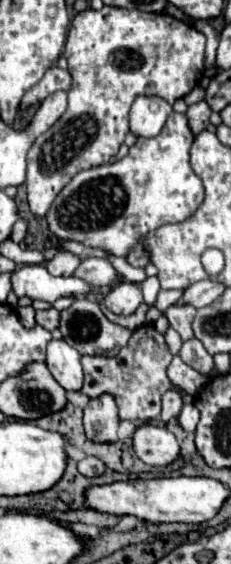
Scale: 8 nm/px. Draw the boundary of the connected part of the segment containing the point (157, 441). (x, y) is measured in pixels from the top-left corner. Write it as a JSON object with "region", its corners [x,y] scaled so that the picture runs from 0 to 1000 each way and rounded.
{"region":[[[623,752],[580,766],[571,791],[589,809],[641,826],[727,826],[779,812],[779,787],[762,773],[693,755]]]}

